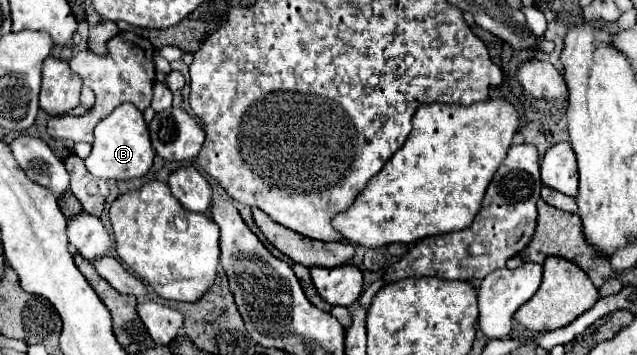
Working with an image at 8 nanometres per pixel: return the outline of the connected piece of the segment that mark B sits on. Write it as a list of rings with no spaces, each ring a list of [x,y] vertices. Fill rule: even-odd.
[[[118,105],[108,117],[104,117],[94,129],[92,153],[84,161],[88,171],[100,179],[128,181],[134,177],[144,177],[154,161],[154,149],[150,145],[148,127],[142,113],[134,105]]]

